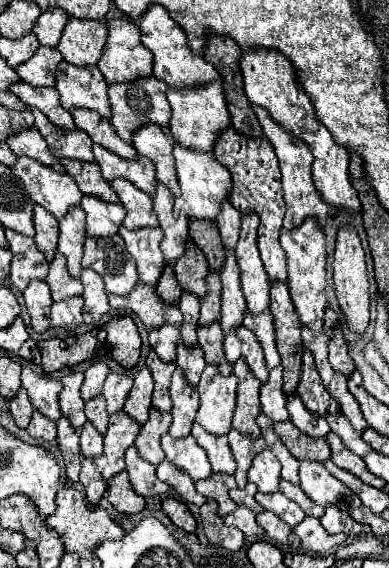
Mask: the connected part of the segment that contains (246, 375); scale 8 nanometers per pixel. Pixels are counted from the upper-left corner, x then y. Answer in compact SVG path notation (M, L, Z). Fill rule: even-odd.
M239 359L233 367L233 373L239 379L237 385L237 407L233 411L233 427L241 433L247 433L251 437L259 437L261 429L257 425L257 415L261 411L259 403L259 385L261 381L251 375L251 369Z

